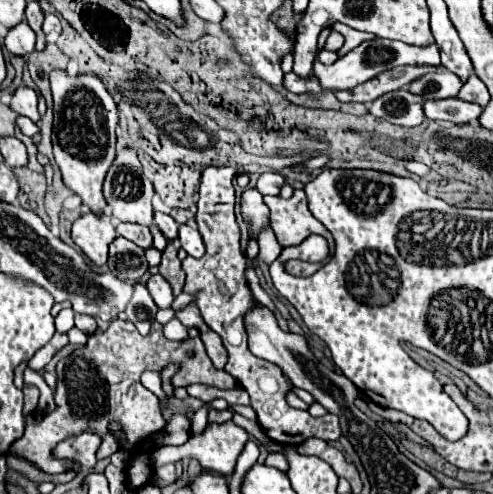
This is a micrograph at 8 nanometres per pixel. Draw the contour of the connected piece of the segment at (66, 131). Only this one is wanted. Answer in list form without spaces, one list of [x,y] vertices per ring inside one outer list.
[[[62,70],[50,74],[50,86],[54,96],[54,158],[62,172],[64,184],[82,198],[94,214],[102,214],[106,200],[102,196],[102,182],[108,168],[114,162],[116,126],[120,122],[120,112],[104,84],[94,74],[70,78]]]

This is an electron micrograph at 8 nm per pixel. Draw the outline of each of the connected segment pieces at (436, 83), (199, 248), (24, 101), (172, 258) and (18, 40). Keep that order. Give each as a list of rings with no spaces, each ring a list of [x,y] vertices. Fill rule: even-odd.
[[[440,70],[434,74],[426,74],[420,80],[410,84],[412,94],[420,94],[424,98],[452,98],[460,92],[462,80],[448,70]]]
[[[180,224],[180,230],[178,230],[178,240],[180,240],[180,246],[194,258],[200,258],[204,254],[204,242],[202,242],[202,236],[196,228],[190,228],[188,224]]]
[[[28,86],[16,88],[16,92],[12,94],[12,100],[10,100],[10,108],[12,108],[16,114],[28,116],[32,122],[38,122],[38,120],[40,120],[36,92],[34,92],[32,88],[28,88]]]
[[[168,242],[168,244],[166,244],[166,248],[164,248],[164,252],[162,252],[160,274],[172,284],[174,296],[178,296],[178,294],[182,292],[182,286],[184,286],[184,272],[182,272],[182,268],[180,268],[176,242]]]
[[[26,20],[12,26],[12,30],[8,30],[6,40],[4,40],[8,52],[10,54],[20,54],[20,56],[28,56],[34,50],[34,42],[36,42],[36,34],[28,26]]]

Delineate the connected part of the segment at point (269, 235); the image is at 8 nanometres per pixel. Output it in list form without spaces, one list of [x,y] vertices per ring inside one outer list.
[[[270,228],[260,232],[258,244],[260,244],[260,252],[258,252],[260,262],[274,262],[276,256],[280,256],[280,252],[282,252],[282,246],[276,242],[276,236]]]

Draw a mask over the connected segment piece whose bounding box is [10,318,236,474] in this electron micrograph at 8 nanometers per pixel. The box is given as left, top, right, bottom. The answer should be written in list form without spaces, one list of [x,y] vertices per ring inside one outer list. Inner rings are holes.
[[[116,318],[108,326],[108,330],[89,336],[86,346],[78,348],[68,360],[60,360],[56,366],[58,372],[58,386],[54,392],[56,410],[52,414],[46,414],[40,424],[26,426],[24,436],[10,446],[10,452],[28,458],[44,472],[50,474],[64,472],[74,466],[80,466],[76,460],[54,456],[54,448],[68,438],[80,436],[84,432],[98,434],[102,438],[96,450],[98,460],[108,458],[112,452],[122,448],[118,438],[108,428],[112,422],[118,422],[122,426],[126,446],[136,448],[138,442],[144,442],[144,438],[162,430],[166,424],[156,404],[156,396],[142,386],[140,376],[148,370],[162,372],[168,364],[178,364],[178,372],[171,378],[171,383],[175,387],[187,387],[194,382],[200,382],[220,390],[236,388],[236,378],[212,366],[200,338],[188,338],[182,342],[168,340],[162,328],[164,328],[162,324],[152,322],[150,334],[140,336],[130,320]]]

